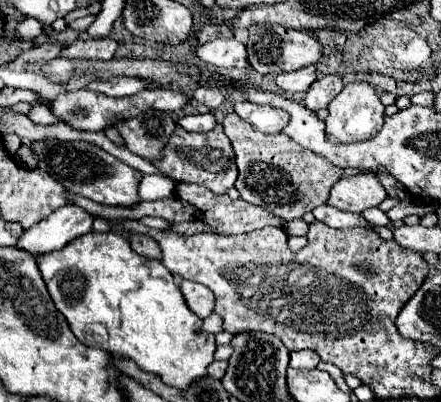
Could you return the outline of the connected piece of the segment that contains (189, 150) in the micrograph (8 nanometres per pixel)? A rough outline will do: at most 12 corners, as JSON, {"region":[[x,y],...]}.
{"region":[[221,124],[175,126],[153,166],[175,182],[225,194],[237,178]]}

